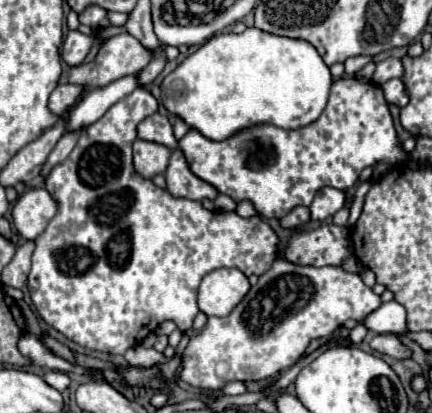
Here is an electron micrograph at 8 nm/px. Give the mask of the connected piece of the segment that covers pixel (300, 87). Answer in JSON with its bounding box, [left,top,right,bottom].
[161,28,333,140]

